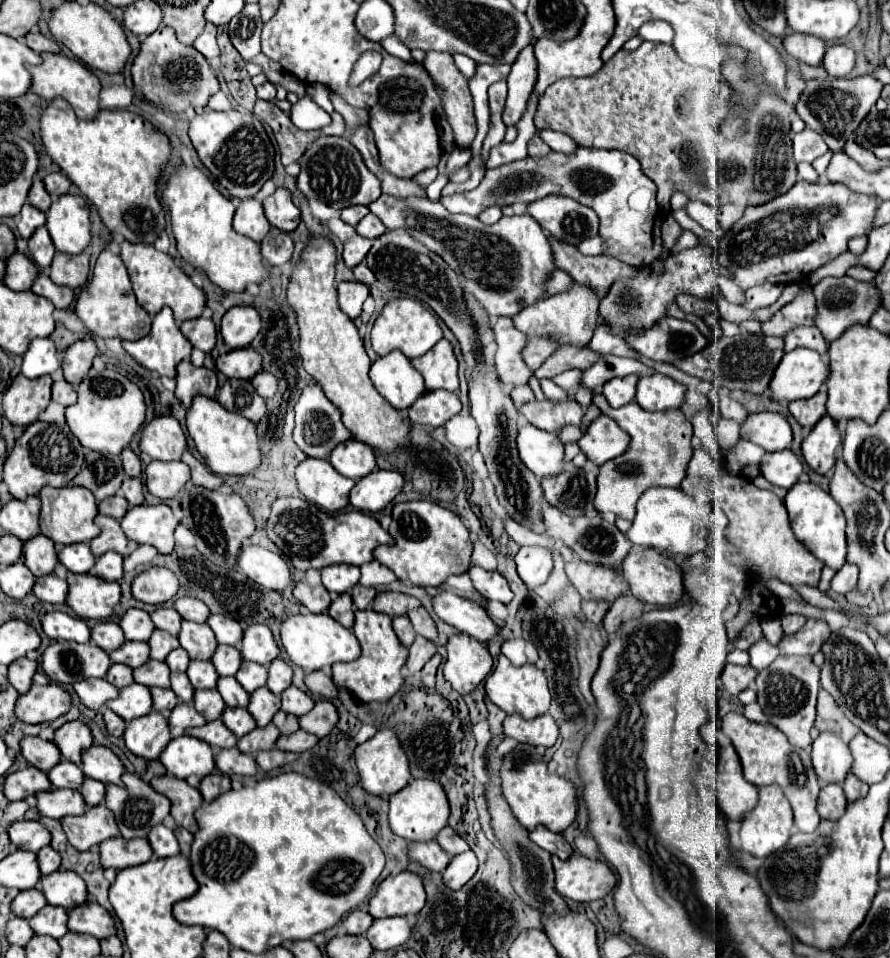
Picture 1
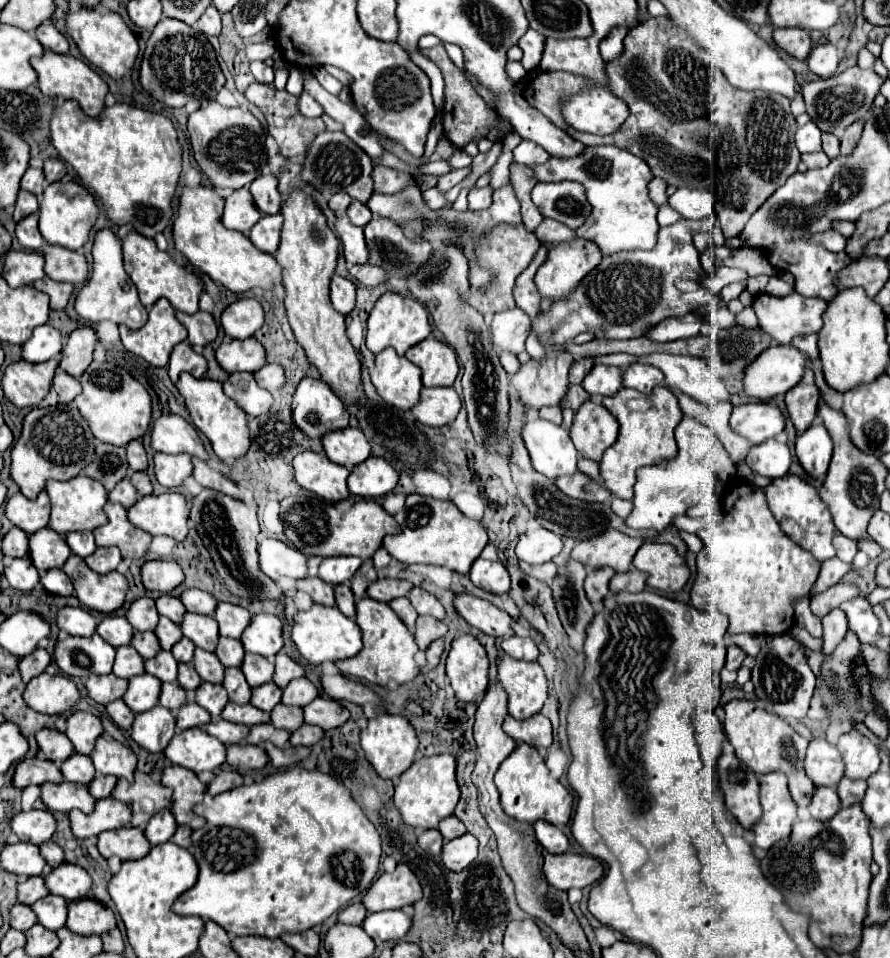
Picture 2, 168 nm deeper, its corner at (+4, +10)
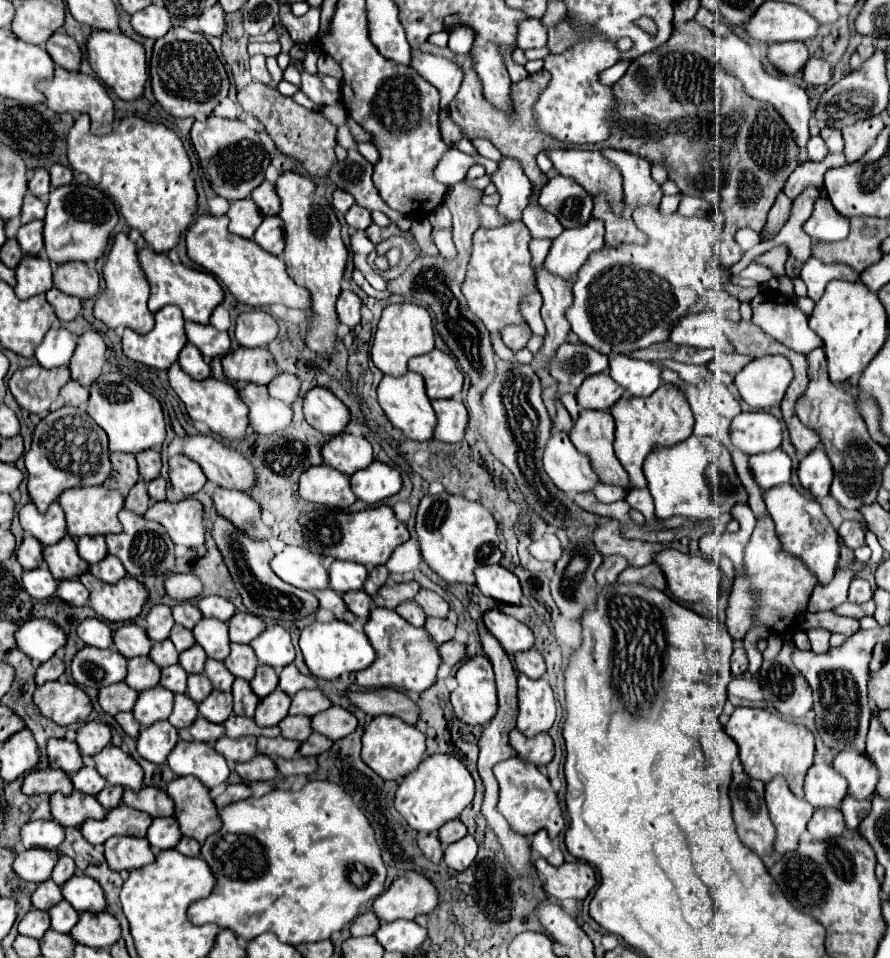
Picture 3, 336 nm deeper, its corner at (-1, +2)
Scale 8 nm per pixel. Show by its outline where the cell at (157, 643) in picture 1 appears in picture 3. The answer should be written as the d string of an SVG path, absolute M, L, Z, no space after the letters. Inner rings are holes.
M175 624L173 630L171 630L171 642L175 644L175 648L179 652L183 652L183 650L187 650L187 648L191 648L195 644L195 638L193 638L193 632L191 630Z

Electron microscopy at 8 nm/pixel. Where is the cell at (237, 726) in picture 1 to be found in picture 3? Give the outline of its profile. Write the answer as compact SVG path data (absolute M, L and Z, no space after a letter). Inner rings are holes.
M231 714L225 722L223 722L225 730L227 730L227 736L229 738L241 738L241 736L279 736L281 730L277 726L271 726L271 728L259 728L253 718L247 718L247 716L237 716L237 714Z

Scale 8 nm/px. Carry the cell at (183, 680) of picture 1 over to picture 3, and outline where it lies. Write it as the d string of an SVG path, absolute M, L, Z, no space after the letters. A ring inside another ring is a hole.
M189 674L189 682L187 682L187 696L201 704L209 694L211 694L213 686L209 682L209 678L205 674Z

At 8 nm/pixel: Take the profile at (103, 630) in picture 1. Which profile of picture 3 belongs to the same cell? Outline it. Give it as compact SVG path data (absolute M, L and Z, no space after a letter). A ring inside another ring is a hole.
M125 624L113 634L115 648L125 656L125 658L135 658L135 656L147 656L151 652L153 642L149 640L145 628L137 624Z

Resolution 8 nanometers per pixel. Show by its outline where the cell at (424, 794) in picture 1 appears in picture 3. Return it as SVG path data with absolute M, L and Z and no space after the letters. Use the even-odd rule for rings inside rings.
M449 754L427 756L413 772L409 772L395 792L395 808L417 832L433 832L445 822L459 818L463 808L473 800L473 778L469 770Z

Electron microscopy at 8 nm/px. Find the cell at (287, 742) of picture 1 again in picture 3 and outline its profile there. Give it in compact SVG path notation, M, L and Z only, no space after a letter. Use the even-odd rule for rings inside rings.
M311 734L309 738L307 738L307 742L303 742L301 744L301 748L299 748L299 754L301 756L319 756L321 752L325 752L325 750L329 750L331 748L331 740L329 738L325 738L325 736L321 736L321 734Z

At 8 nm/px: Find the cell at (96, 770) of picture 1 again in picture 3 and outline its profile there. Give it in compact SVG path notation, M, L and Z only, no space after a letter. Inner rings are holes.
M107 746L93 756L97 772L109 782L139 792L143 788L143 768L121 748Z

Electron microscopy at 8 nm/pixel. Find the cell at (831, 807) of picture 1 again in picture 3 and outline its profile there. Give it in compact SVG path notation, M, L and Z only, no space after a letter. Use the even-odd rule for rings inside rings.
M819 808L807 824L809 834L815 840L829 840L831 836L841 836L845 832L843 814L837 808Z

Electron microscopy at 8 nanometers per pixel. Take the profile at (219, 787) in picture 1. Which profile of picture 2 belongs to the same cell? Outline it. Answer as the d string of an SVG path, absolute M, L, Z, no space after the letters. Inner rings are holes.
M216 770L214 780L208 784L208 794L216 796L220 792L232 790L236 786L242 786L242 776L234 770Z

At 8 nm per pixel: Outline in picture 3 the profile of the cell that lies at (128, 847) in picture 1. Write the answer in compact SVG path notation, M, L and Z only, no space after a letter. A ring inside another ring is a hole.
M115 836L105 842L105 858L111 870L137 870L155 860L151 846L145 838Z

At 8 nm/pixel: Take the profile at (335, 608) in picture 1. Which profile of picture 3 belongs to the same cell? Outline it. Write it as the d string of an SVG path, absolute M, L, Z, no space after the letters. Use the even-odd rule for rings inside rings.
M365 590L345 592L345 594L343 594L343 600L345 600L347 608L349 608L357 618L361 618L363 622L369 618L369 610L371 610L371 602L373 602L373 598L367 596Z

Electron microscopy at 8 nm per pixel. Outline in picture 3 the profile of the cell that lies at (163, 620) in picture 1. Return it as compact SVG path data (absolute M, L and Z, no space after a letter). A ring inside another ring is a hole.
M183 602L183 604L177 604L173 608L173 618L177 624L193 630L195 624L203 618L203 614L199 612L199 608L195 604L189 604L189 602Z

